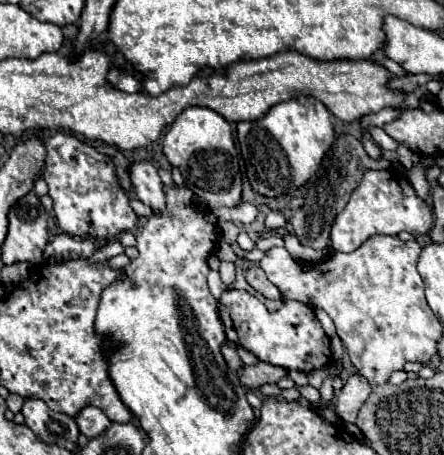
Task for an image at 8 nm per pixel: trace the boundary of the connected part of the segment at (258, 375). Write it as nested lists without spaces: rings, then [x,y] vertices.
[[[257,362],[255,366],[249,366],[245,370],[245,374],[241,376],[241,382],[245,388],[259,388],[263,384],[271,384],[271,382],[279,382],[281,378],[289,376],[289,372],[281,366],[271,366],[267,362]]]

